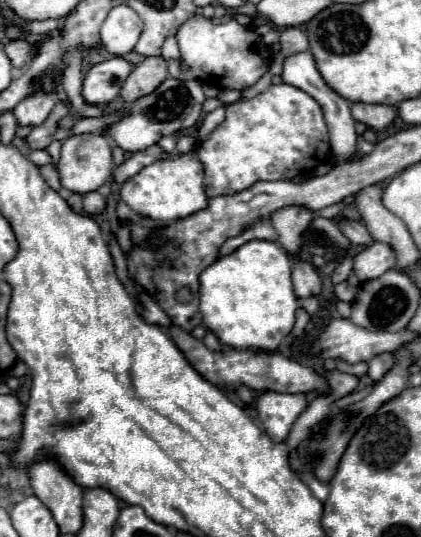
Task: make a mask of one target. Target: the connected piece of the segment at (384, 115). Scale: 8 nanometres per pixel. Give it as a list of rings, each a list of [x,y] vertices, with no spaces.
[[[355,103],[353,109],[353,119],[365,123],[367,127],[375,131],[385,131],[387,127],[393,125],[397,111],[391,105],[367,105],[367,103]]]

